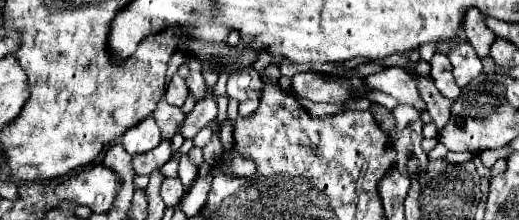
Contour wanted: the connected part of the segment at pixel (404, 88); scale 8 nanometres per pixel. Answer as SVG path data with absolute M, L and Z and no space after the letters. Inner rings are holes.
M386 67L380 73L362 77L362 81L368 89L380 89L396 97L400 103L416 107L418 111L426 109L422 97L418 97L418 89L414 89L414 79L402 67Z

